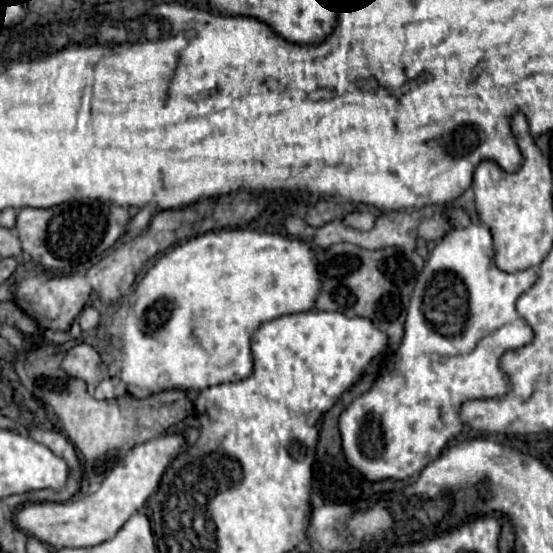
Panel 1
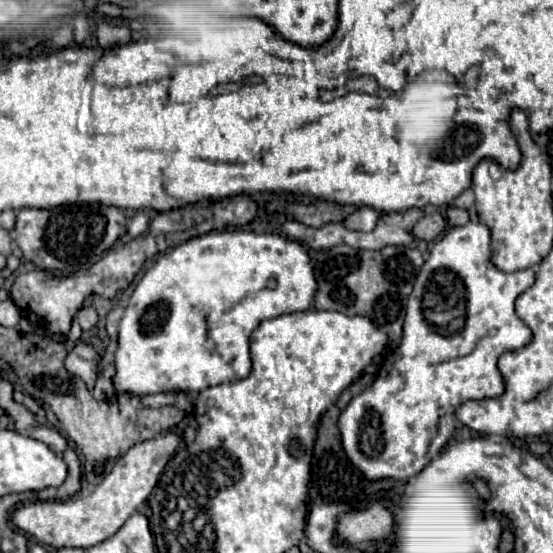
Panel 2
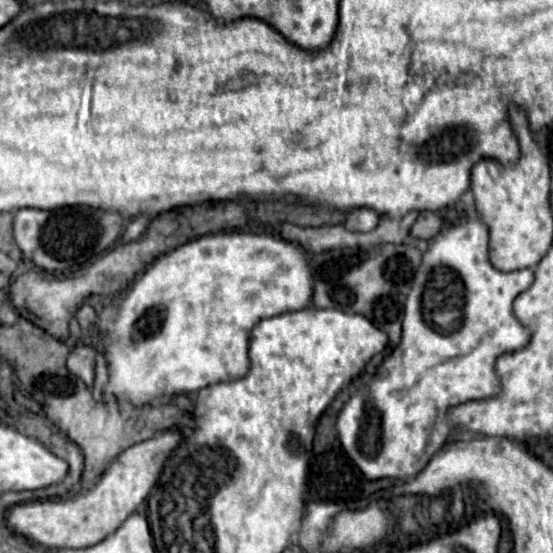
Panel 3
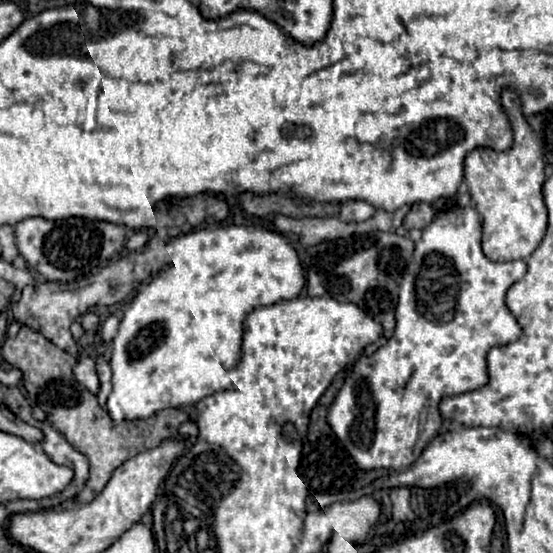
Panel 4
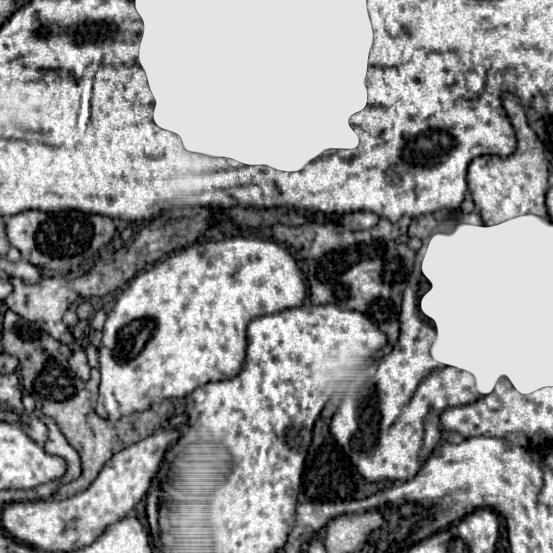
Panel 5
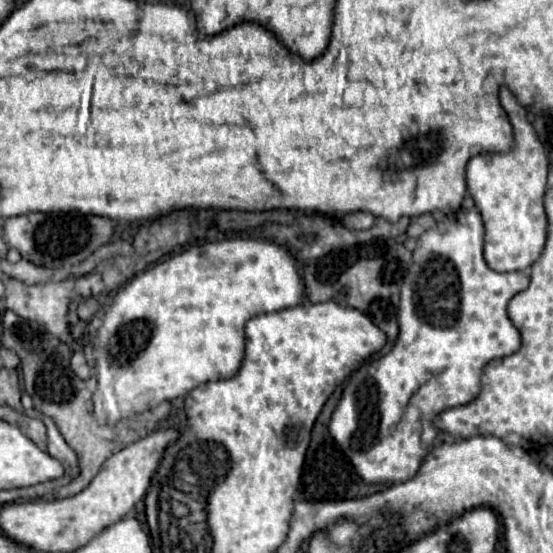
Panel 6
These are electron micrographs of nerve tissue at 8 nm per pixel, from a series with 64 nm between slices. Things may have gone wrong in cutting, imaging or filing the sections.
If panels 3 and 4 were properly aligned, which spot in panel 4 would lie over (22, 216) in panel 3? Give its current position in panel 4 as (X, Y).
(27, 226)

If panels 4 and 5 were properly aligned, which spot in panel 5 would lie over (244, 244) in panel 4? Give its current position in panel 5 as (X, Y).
(249, 254)

